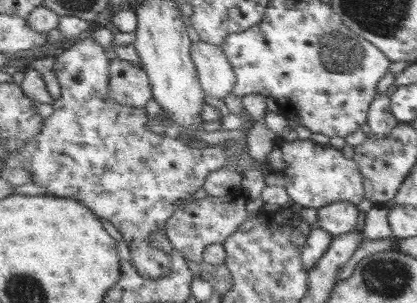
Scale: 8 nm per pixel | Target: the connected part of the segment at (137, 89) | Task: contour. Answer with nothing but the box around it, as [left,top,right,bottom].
[109,58,154,108]

